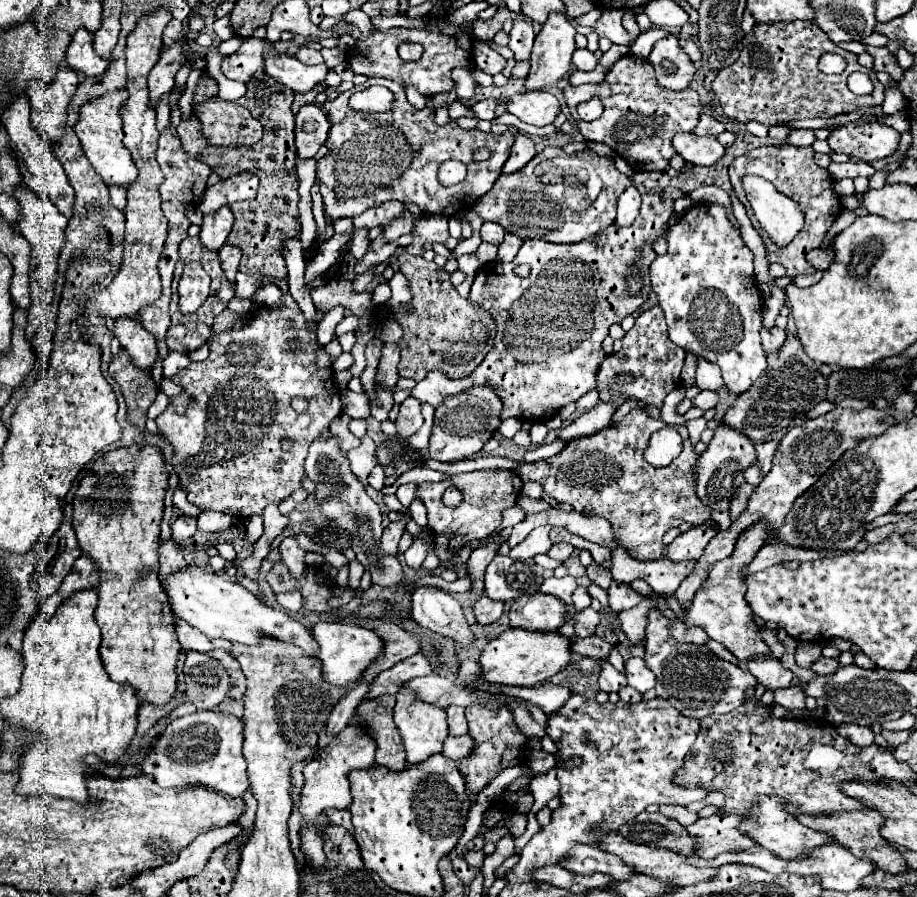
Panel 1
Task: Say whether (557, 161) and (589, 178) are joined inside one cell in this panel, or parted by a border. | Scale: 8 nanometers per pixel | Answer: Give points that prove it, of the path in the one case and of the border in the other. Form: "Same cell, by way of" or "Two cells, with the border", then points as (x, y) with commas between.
Same cell, by way of (590, 167)

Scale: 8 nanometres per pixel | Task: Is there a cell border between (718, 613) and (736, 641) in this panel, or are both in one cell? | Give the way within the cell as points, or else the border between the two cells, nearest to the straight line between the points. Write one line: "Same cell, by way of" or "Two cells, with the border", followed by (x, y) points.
Same cell, by way of (718, 632)

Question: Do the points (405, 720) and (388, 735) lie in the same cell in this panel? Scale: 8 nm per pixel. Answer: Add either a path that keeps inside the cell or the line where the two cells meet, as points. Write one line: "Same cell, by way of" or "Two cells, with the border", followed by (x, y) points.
Two cells, with the border (395, 695), (396, 703), (394, 706), (393, 721), (396, 723), (397, 729), (400, 731), (401, 743), (404, 745), (405, 757), (408, 766)

